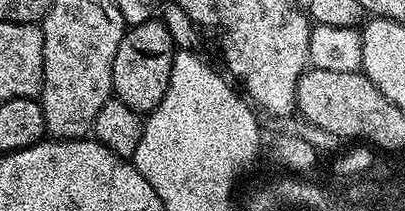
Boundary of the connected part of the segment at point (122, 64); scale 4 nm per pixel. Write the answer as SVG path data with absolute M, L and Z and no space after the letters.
M155 17L133 24L120 41L120 49L116 49L116 57L112 61L114 95L121 103L128 105L128 109L139 113L152 112L160 105L172 73L176 44L160 19Z

